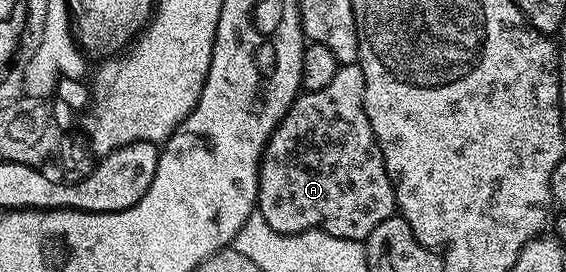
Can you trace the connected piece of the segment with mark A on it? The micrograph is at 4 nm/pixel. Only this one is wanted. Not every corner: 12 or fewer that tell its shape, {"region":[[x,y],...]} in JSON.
{"region":[[340,65],[259,165],[273,231],[366,242],[395,188]]}

